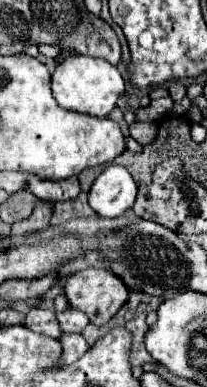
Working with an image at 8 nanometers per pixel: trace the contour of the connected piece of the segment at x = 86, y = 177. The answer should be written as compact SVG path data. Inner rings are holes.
M90 167L90 169L84 169L80 175L78 175L78 179L80 179L80 185L82 185L82 191L90 191L90 187L92 187L92 183L94 183L94 179L100 175L100 171L102 171L104 167Z

